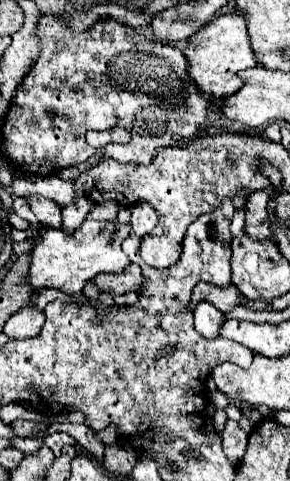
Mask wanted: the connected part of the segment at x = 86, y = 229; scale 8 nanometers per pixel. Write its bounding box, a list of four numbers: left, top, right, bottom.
[28,219,130,293]

